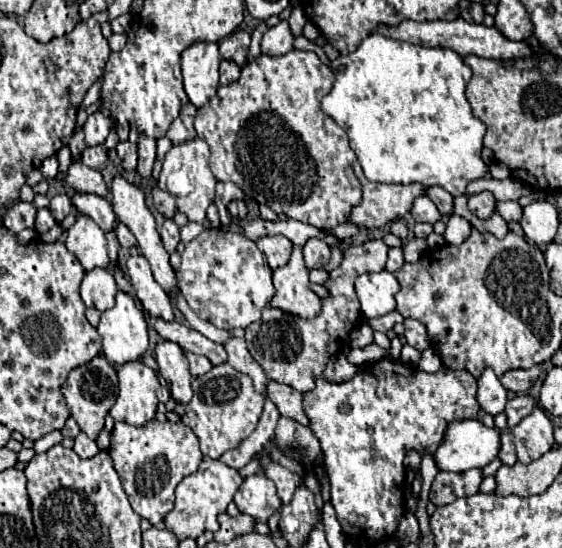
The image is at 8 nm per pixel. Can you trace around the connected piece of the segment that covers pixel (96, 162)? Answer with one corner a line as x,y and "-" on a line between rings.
112,131
110,133
110,137
114,137
114,139
110,139
110,143
104,143
104,145
94,145
94,147
86,147
84,149
84,153
82,153
82,163
86,165
86,167
92,167
92,169
102,169
104,167
104,163
106,163
106,149
108,147
116,147
116,143
118,143
118,135

